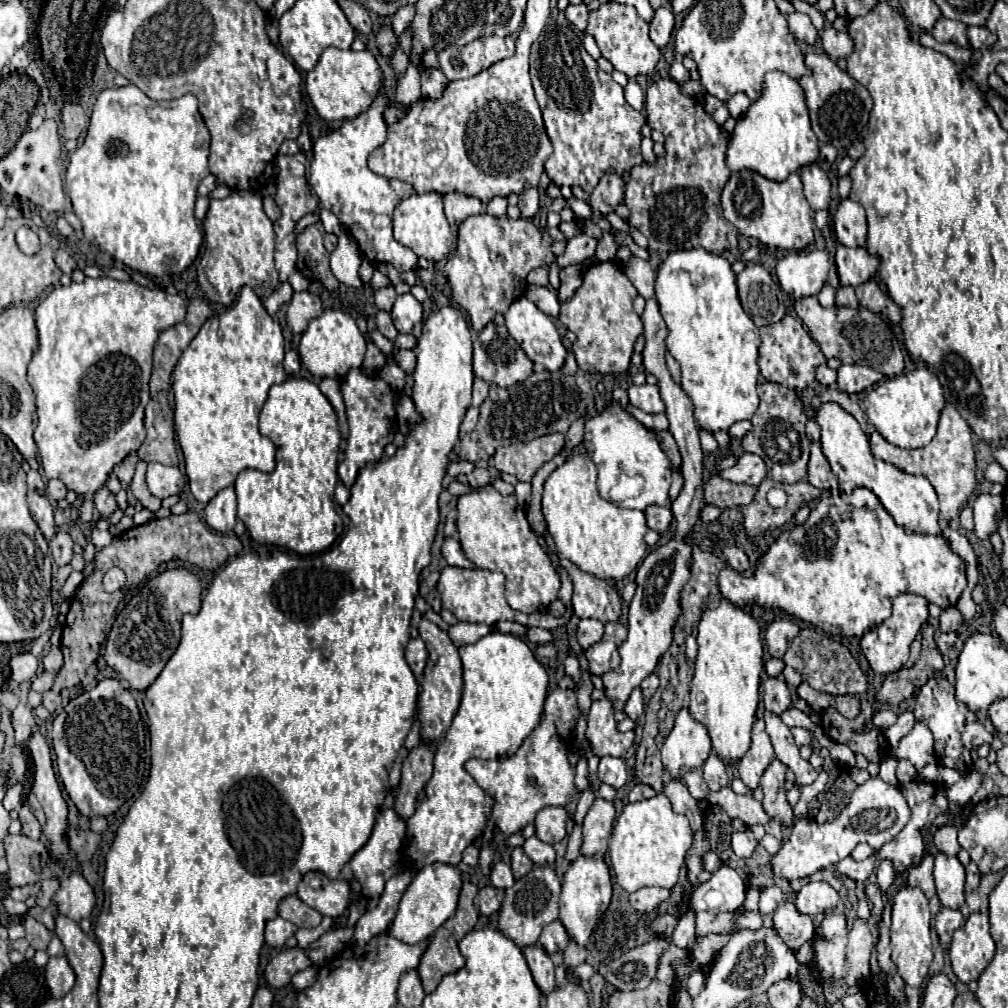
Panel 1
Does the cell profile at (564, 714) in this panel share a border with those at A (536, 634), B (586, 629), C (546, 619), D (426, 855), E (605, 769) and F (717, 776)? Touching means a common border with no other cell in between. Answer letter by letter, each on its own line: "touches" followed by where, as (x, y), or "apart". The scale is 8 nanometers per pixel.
A: apart
B: apart
C: apart
D: touches (499, 759)
E: apart
F: apart

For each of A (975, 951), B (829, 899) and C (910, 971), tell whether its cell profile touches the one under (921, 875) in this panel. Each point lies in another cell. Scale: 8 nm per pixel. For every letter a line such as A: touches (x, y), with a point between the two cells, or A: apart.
A: apart
B: apart
C: touches (919, 889)

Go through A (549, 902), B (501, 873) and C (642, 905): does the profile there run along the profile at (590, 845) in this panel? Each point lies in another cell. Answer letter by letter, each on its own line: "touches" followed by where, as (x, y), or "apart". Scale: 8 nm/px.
A: apart
B: apart
C: apart

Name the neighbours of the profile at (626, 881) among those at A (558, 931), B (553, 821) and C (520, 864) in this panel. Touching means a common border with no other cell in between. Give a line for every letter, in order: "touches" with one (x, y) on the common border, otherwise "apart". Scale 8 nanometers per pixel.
A: apart
B: apart
C: apart

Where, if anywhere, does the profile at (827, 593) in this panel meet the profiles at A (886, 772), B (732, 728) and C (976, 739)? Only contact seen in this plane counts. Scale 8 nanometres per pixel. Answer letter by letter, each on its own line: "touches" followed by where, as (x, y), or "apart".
A: apart
B: touches (735, 604)
C: apart

